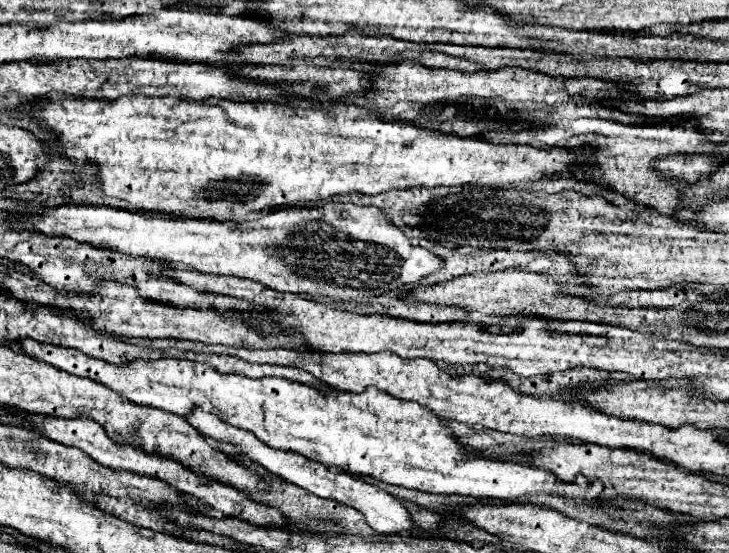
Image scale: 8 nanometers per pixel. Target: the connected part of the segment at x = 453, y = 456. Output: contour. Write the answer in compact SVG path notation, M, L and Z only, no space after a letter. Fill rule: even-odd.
M37 341L19 343L33 359L49 363L71 375L93 379L133 403L151 405L181 417L183 413L189 413L189 409L201 407L215 413L229 425L251 431L269 447L301 453L335 471L369 475L385 483L425 493L455 493L505 501L515 501L521 495L551 495L577 509L593 509L601 513L609 511L609 505L601 497L605 487L599 479L589 481L583 475L575 477L573 483L567 483L547 469L483 457L459 443L453 429L447 427L445 421L431 409L413 401L401 401L377 389L365 389L363 393L321 393L319 389L287 379L249 379L235 373L227 375L205 363L183 359L133 361L133 365L119 367L77 353L77 349L41 345Z

